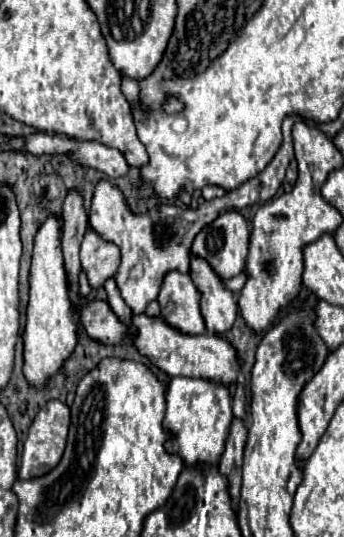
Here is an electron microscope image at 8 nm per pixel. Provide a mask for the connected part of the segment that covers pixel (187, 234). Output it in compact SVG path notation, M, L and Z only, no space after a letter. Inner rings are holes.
M299 116L285 118L285 122L283 122L283 144L263 172L259 172L255 178L247 180L239 188L231 190L227 196L215 198L215 200L205 200L197 208L179 208L175 204L157 204L139 216L139 214L133 214L129 210L125 194L119 188L115 188L107 180L97 182L95 192L93 192L89 222L103 222L101 236L109 242L115 242L121 248L121 266L117 270L115 280L117 280L117 286L121 290L125 304L131 308L133 314L145 312L147 304L157 298L163 276L169 270L189 272L189 250L191 250L193 238L197 236L197 232L203 226L211 224L221 210L241 210L241 208L249 206L249 194L251 194L251 204L271 200L277 194L281 182L285 180L287 160L293 160L293 156L291 156L291 126L297 120L303 120L303 118L299 118ZM141 252L143 252L143 276L133 276L131 268L137 264Z

